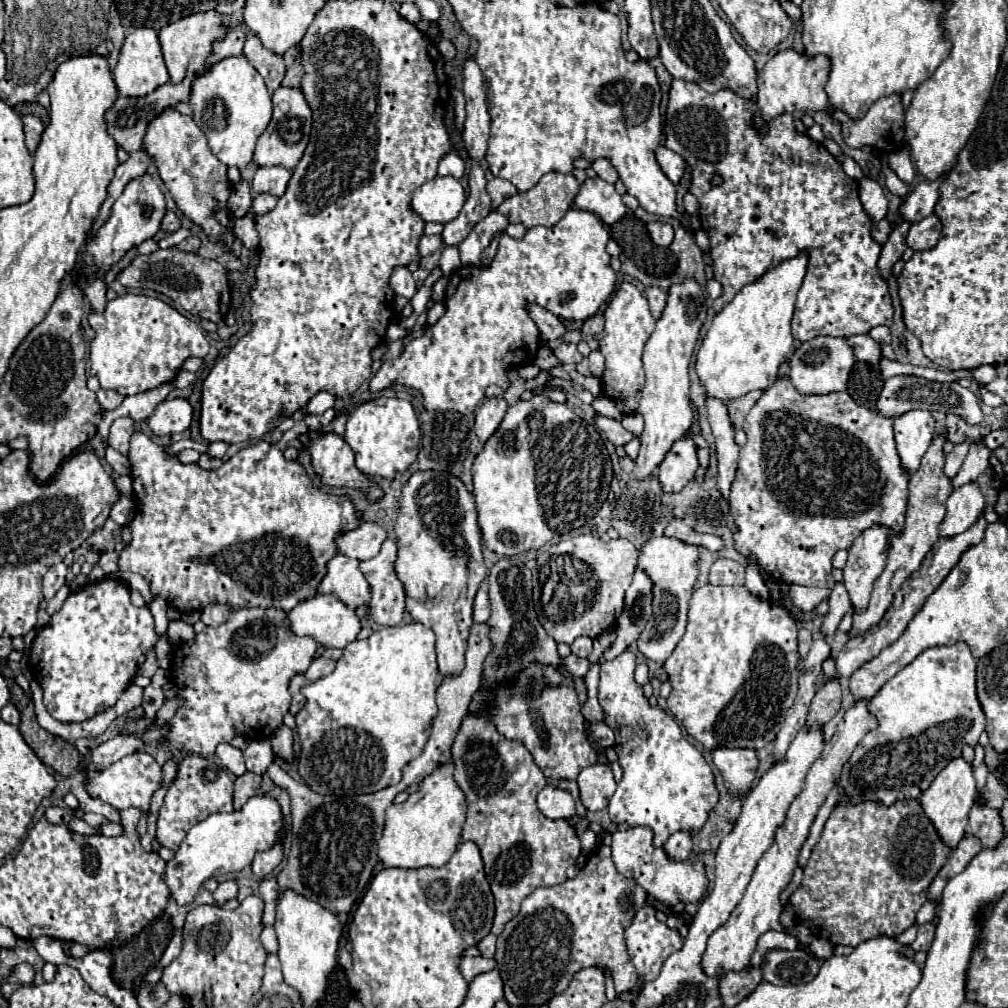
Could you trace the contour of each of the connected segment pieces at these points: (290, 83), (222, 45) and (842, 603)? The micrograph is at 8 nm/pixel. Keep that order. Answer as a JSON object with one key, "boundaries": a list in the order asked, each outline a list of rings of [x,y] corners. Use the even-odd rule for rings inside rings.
{"boundaries":[[[[301,57],[295,59],[295,63],[287,69],[285,77],[283,77],[283,87],[293,87],[297,89],[301,85],[301,77],[303,77],[303,67],[301,67]]],[[[231,21],[229,23],[229,33],[223,41],[217,41],[213,45],[213,53],[207,59],[207,65],[213,65],[215,61],[221,61],[223,57],[231,57],[231,55],[239,55],[243,51],[243,43],[245,43],[245,31],[243,31],[243,23],[239,21]]],[[[837,581],[835,587],[831,589],[831,595],[829,595],[829,613],[825,615],[825,621],[823,621],[823,633],[825,635],[831,635],[835,633],[841,617],[847,613],[847,609],[851,609],[851,599],[849,599],[849,593],[843,585],[843,581]]]]}

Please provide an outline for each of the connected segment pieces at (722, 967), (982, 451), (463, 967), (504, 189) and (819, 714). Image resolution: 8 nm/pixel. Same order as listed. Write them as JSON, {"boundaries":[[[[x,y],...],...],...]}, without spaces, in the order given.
{"boundaries":[[[[859,699],[845,711],[841,723],[837,725],[835,735],[825,743],[821,757],[809,769],[805,787],[799,793],[799,797],[791,803],[791,809],[787,813],[787,821],[779,827],[779,831],[775,835],[775,843],[757,861],[755,873],[753,873],[753,877],[751,877],[751,881],[743,893],[743,899],[737,903],[737,907],[733,909],[727,923],[723,927],[719,927],[709,937],[707,949],[705,949],[703,959],[701,959],[701,969],[705,971],[705,975],[719,977],[719,975],[729,973],[729,971],[745,969],[749,965],[749,959],[751,959],[755,947],[757,947],[757,939],[769,929],[781,929],[779,893],[789,885],[789,881],[793,877],[793,869],[797,867],[797,855],[799,855],[799,849],[809,835],[809,827],[811,827],[819,807],[823,805],[827,793],[835,785],[843,765],[849,761],[853,749],[859,745],[859,741],[863,739],[865,733],[869,733],[871,729],[877,727],[877,717],[869,711],[869,703],[871,703],[871,699]]],[[[977,437],[977,439],[971,443],[963,467],[961,467],[959,473],[953,477],[953,487],[955,487],[955,489],[961,487],[961,485],[965,485],[965,483],[975,481],[975,479],[979,477],[979,473],[989,467],[989,455],[991,455],[991,451],[989,451],[981,441],[983,441],[983,439]]],[[[461,957],[459,959],[459,971],[467,981],[473,981],[479,973],[491,971],[495,967],[493,959],[485,959],[485,957]]],[[[495,177],[495,179],[491,179],[491,181],[487,183],[487,193],[489,193],[489,197],[491,197],[491,207],[493,207],[493,209],[497,209],[497,207],[499,207],[499,203],[501,203],[503,199],[507,199],[507,197],[515,195],[515,193],[517,193],[517,189],[515,189],[515,185],[513,185],[513,183],[509,183],[509,181],[505,181],[505,179]]],[[[833,679],[833,681],[825,683],[815,693],[815,697],[811,701],[811,707],[809,707],[807,723],[809,725],[825,725],[839,711],[839,705],[841,705],[841,687]]]]}

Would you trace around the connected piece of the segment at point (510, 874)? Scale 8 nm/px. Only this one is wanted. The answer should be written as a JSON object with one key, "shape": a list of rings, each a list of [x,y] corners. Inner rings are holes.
{"shape":[[[467,715],[461,723],[461,729],[455,737],[455,743],[451,747],[453,753],[453,763],[455,763],[455,781],[459,787],[465,791],[469,809],[467,809],[467,821],[463,825],[463,841],[475,841],[481,849],[481,857],[485,863],[485,873],[487,881],[491,885],[493,897],[495,897],[495,919],[491,933],[499,935],[505,927],[507,921],[511,921],[521,907],[521,901],[531,895],[539,887],[549,887],[567,881],[567,867],[573,865],[581,853],[579,839],[575,835],[575,829],[571,827],[567,820],[547,819],[535,805],[537,793],[547,785],[541,769],[533,763],[531,755],[527,749],[517,743],[517,741],[507,741],[487,717],[477,717],[477,715]],[[523,765],[529,771],[529,777],[525,783],[517,783],[513,779],[515,769]]]}

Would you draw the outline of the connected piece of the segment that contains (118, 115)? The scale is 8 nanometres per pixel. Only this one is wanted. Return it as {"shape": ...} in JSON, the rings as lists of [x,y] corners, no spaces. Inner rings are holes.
{"shape":[[[183,79],[181,83],[173,85],[173,83],[167,83],[167,85],[161,85],[159,89],[155,89],[153,93],[145,95],[145,97],[117,97],[115,105],[105,113],[105,123],[107,123],[107,133],[115,139],[117,147],[125,149],[127,153],[133,153],[133,151],[139,151],[141,149],[141,141],[145,137],[145,129],[147,129],[147,123],[151,121],[151,117],[159,115],[165,107],[173,107],[177,105],[179,101],[187,101],[189,93],[191,93],[191,81],[193,79]]]}

